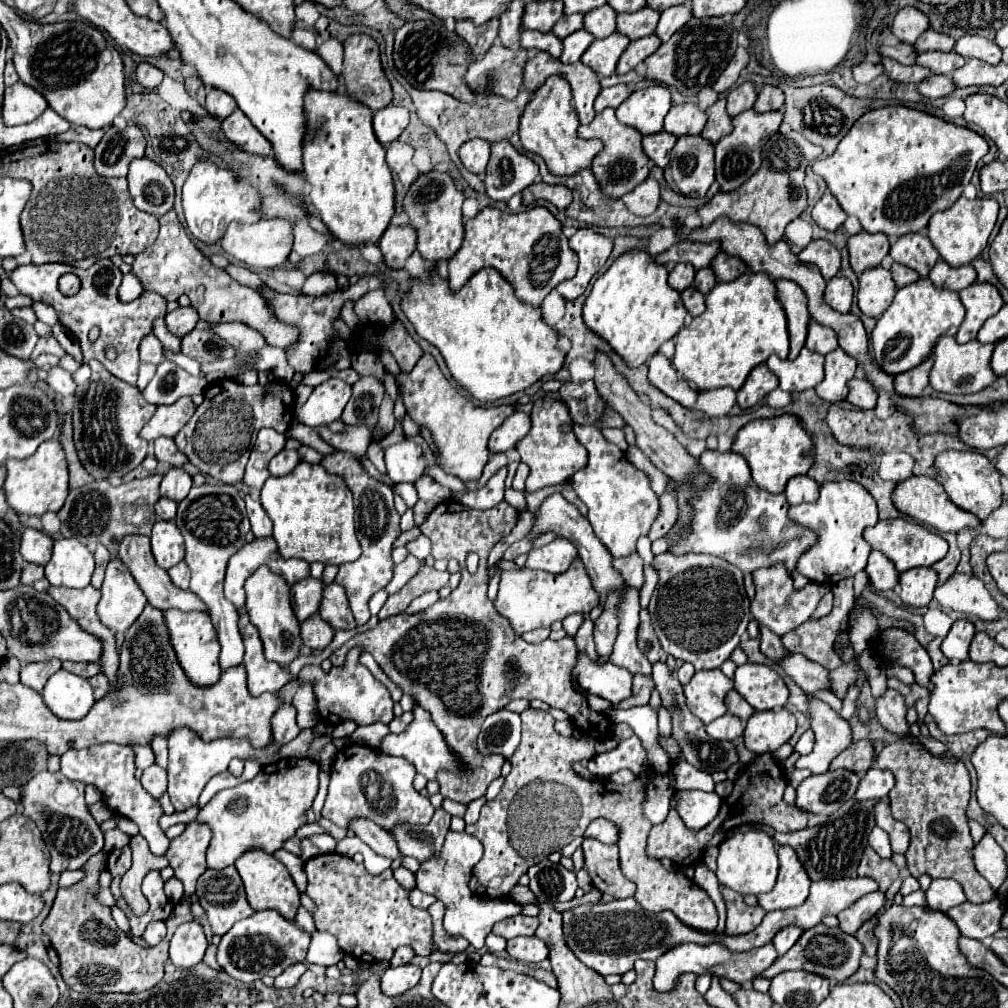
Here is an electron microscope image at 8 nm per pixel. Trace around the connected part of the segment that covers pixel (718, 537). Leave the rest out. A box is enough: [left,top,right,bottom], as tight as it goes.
[669,451,815,573]

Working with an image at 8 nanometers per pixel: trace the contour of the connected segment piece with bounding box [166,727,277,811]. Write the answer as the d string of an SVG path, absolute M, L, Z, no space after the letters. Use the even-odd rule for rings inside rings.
M175 729L168 737L169 763L167 767L168 785L167 793L171 797L171 803L175 811L185 811L191 805L197 803L203 787L211 777L217 773L227 771L227 765L233 757L239 759L259 759L261 763L273 763L277 761L277 747L263 747L263 749L253 749L245 739L217 739L211 743L201 741L191 729Z

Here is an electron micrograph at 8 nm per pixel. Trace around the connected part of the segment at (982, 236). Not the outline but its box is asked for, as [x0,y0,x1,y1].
[927,197,999,267]

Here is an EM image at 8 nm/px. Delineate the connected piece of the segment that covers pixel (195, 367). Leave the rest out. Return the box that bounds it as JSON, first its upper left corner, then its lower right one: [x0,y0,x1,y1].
[165,351,202,376]

